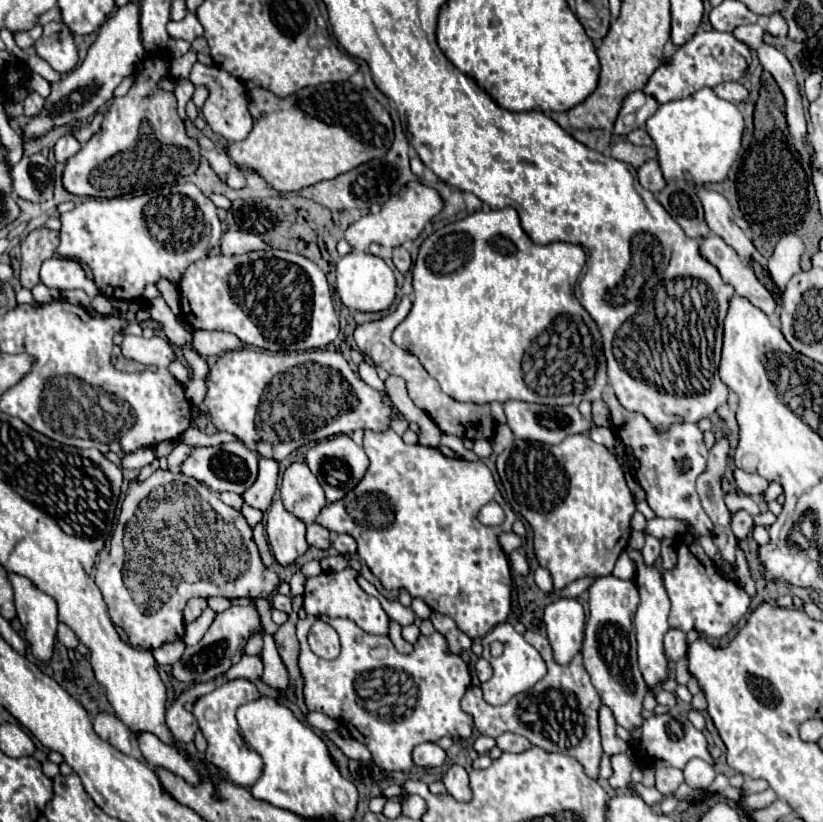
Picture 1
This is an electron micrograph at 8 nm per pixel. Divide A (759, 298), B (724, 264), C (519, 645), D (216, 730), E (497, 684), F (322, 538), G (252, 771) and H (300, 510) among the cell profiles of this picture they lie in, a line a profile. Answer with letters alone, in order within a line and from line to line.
A B
C E
D G
F
H

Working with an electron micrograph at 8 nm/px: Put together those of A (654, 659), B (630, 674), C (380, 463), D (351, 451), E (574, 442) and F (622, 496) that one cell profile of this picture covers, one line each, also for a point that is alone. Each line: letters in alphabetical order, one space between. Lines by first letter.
A
B
C
D
E F

